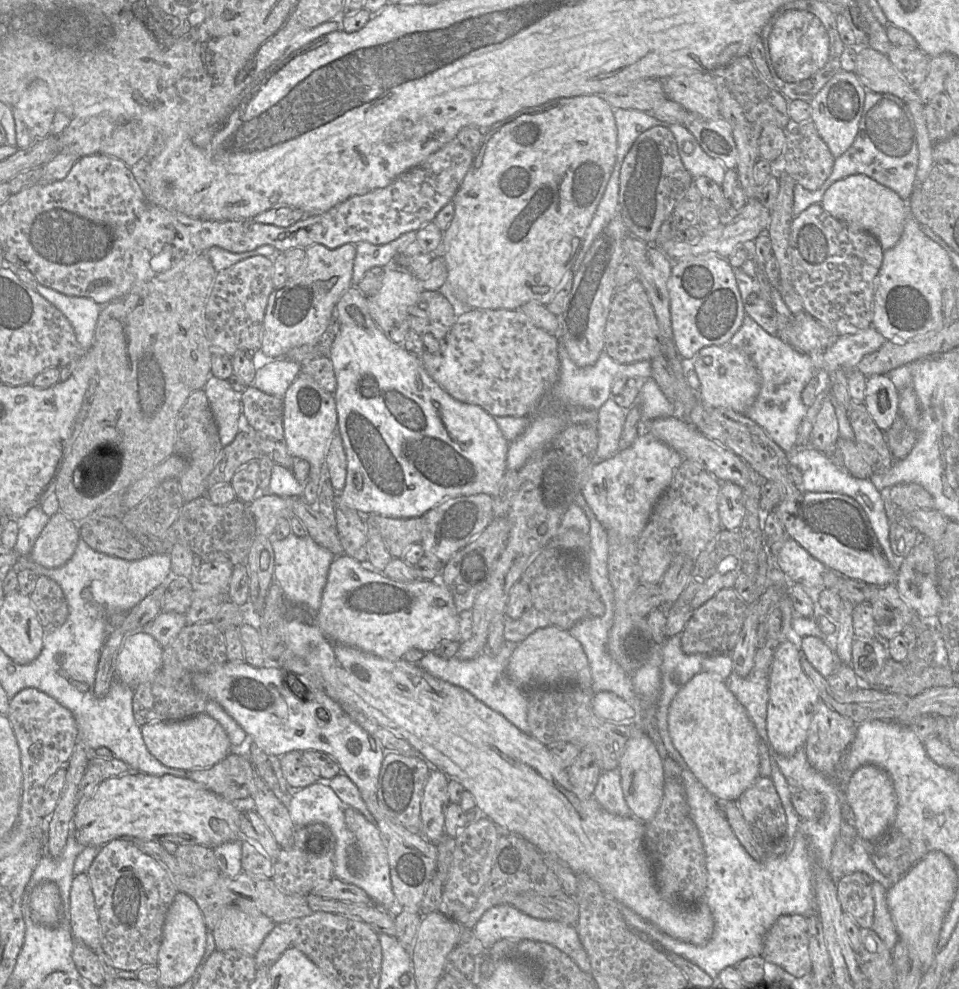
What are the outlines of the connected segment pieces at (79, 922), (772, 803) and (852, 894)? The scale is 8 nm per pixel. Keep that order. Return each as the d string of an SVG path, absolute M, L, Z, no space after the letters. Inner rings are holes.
M87 873L74 876L69 905L69 925L73 937L93 951L101 947L100 924Z
M759 777L738 799L754 838L766 850L787 836L787 818L770 777Z
M863 872L847 874L837 881L837 895L844 912L853 917L860 928L871 928L875 901L870 876Z

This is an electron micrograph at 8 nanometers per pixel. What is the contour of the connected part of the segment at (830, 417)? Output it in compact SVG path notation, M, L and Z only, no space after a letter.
M825 399L813 423L810 445L822 453L832 452L839 438L835 408L828 399Z

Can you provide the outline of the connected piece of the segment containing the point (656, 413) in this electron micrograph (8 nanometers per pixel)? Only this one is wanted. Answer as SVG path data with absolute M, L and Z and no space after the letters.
M653 378L641 381L636 404L640 407L643 424L676 415L676 407L666 398Z

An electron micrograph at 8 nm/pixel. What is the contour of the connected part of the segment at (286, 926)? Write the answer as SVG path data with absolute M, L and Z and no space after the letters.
M293 919L275 924L254 955L254 960L258 967L270 966L283 952L292 946L298 936L299 922L300 919Z

